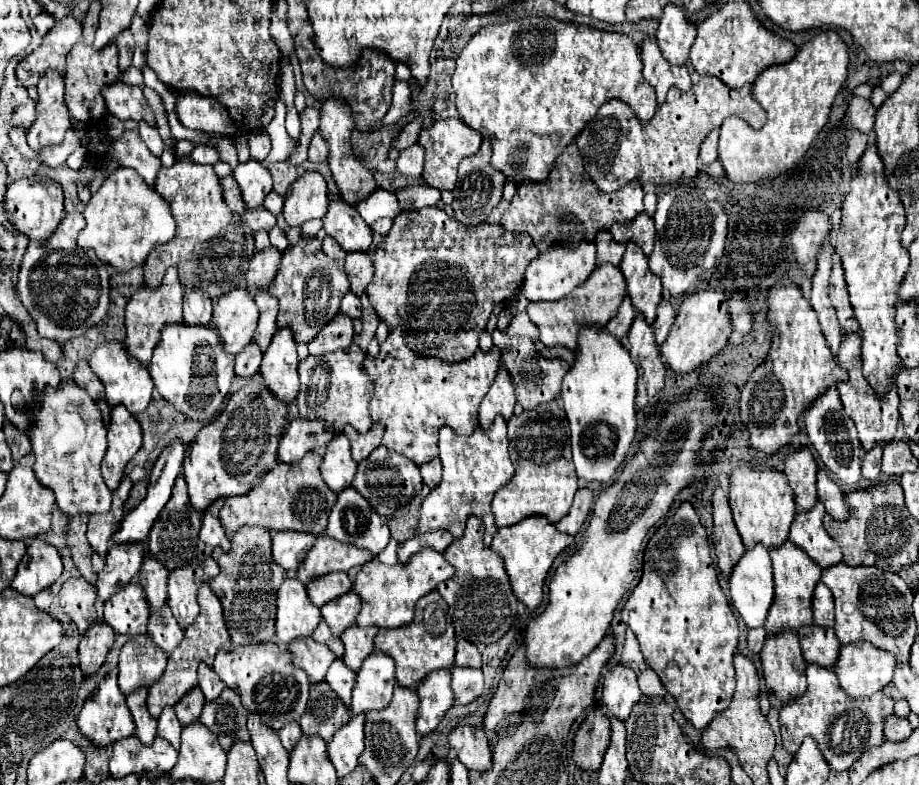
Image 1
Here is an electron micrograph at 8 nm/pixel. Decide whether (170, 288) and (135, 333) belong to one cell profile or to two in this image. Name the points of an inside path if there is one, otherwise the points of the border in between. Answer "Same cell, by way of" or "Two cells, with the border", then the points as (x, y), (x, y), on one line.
Same cell, by way of (165, 290)

